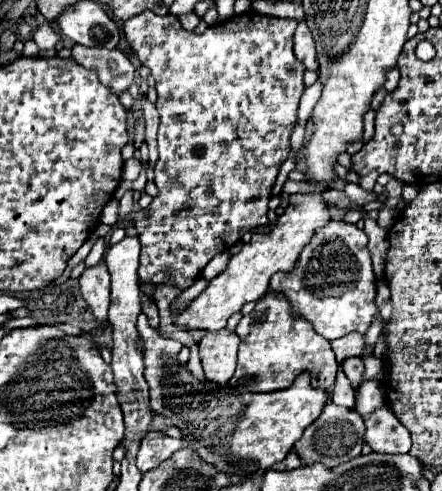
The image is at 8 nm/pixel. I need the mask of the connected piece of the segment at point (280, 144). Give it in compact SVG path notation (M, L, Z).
M142 12L132 16L132 20L124 22L124 36L128 40L128 44L132 46L134 54L138 56L140 64L146 66L152 72L152 78L156 82L156 92L158 92L158 102L156 108L160 112L160 128L158 128L158 160L154 166L154 184L158 188L158 196L150 202L148 208L138 210L132 220L134 220L134 228L138 230L138 238L142 242L142 252L140 252L140 268L138 268L138 276L144 284L144 292L150 296L152 294L152 284L176 284L180 290L192 286L192 282L196 280L196 276L202 272L202 268L218 254L218 252L226 252L228 248L232 248L232 244L236 244L242 234L268 224L268 200L270 200L270 188L276 182L280 164L284 162L284 158L290 152L290 134L296 122L296 110L298 110L298 102L300 96L304 92L304 84L302 84L302 76L304 76L304 66L300 66L300 62L296 60L294 52L292 52L292 36L296 30L298 22L290 20L290 18L272 18L272 16L262 16L256 12L246 12L246 14L238 14L230 20L224 20L216 26L208 26L204 34L196 34L190 30L184 30L182 24L178 22L176 16L166 14L166 16L156 16L154 12Z

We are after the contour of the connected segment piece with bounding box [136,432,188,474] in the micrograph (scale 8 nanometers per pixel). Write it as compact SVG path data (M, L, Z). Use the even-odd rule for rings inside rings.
M148 432L140 442L138 460L136 460L138 470L146 474L148 470L156 468L160 462L170 458L176 450L186 448L186 446L188 446L188 440L184 438L172 438L162 432Z

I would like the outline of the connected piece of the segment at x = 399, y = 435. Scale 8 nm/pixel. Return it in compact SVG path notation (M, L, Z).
M382 406L364 418L366 422L366 442L374 452L400 454L410 450L408 430L394 418L388 406Z

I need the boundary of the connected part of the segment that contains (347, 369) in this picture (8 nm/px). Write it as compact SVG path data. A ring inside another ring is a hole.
M358 356L346 358L346 360L342 362L342 370L344 370L344 374L348 376L348 380L352 382L352 386L354 386L354 388L358 388L358 386L360 386L360 382L362 382L362 372L364 372L362 358L358 358Z

